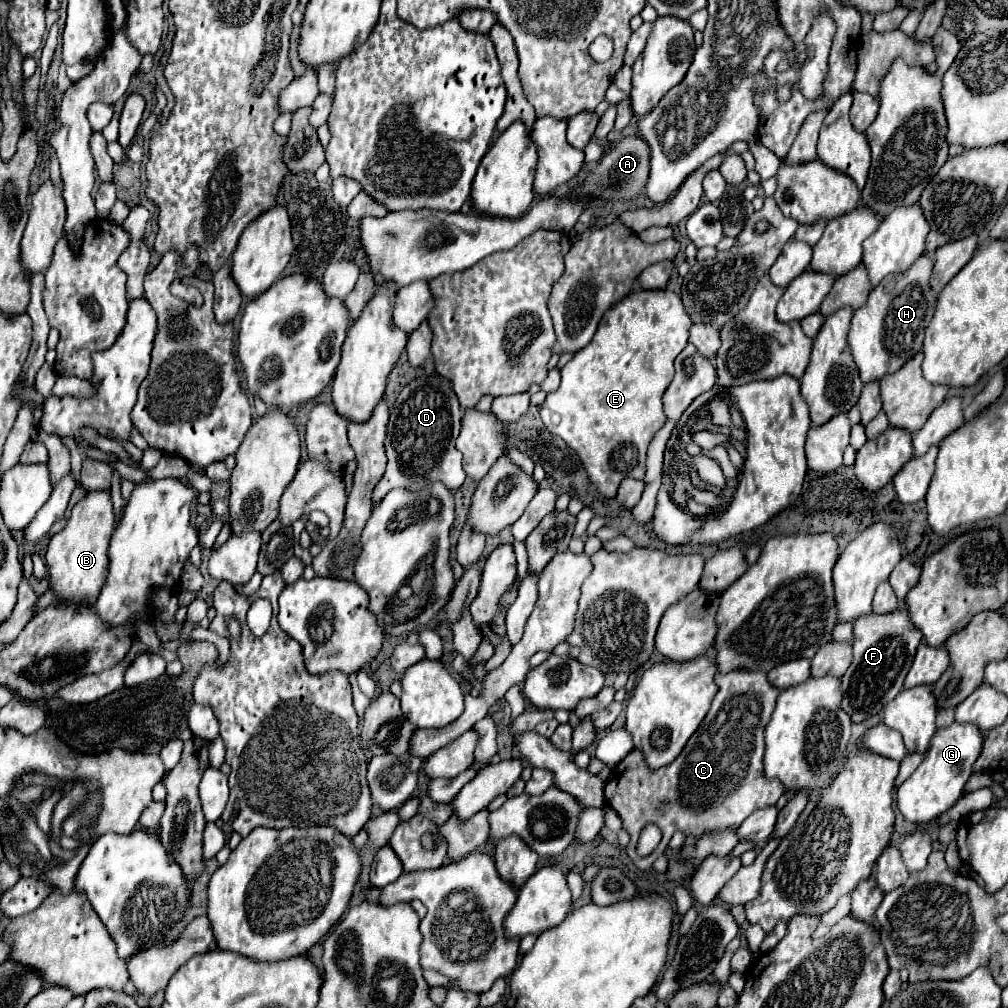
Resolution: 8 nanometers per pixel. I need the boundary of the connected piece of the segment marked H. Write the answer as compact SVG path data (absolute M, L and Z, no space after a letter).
M927 254L921 256L911 270L899 276L889 276L887 282L883 280L879 288L873 288L867 304L853 314L847 342L863 382L875 382L897 372L921 350L925 328L935 312L935 294L929 286L931 268L933 260Z

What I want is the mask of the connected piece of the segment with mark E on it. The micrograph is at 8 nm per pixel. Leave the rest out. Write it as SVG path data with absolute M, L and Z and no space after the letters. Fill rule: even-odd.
M639 290L625 296L615 308L605 312L591 344L579 350L561 368L561 386L547 394L545 402L539 406L545 428L551 434L561 436L579 454L589 480L605 498L615 498L623 478L645 478L647 446L655 432L667 422L661 398L675 374L673 360L689 342L691 324L693 322L681 304L681 298L671 290Z

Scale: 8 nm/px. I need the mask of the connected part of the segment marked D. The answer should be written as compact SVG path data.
M421 376L409 382L391 408L385 438L387 470L373 490L373 504L379 504L393 488L419 492L433 482L441 482L449 490L457 490L465 482L461 452L455 448L459 430L461 406L447 378Z

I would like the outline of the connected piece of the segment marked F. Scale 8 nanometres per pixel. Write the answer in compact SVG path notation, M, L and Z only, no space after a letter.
M905 608L883 616L867 614L853 624L853 634L853 662L841 678L841 708L853 722L863 722L865 718L881 712L881 708L901 692L911 660L915 658L915 650L921 644L921 636L911 624Z

